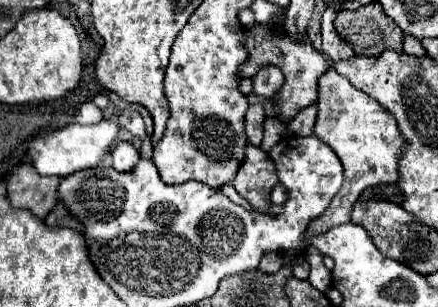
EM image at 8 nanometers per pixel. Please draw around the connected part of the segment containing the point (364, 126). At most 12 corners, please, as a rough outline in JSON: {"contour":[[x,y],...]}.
{"contour":[[333,68],[315,136],[345,180],[313,234],[349,222],[365,188],[397,182],[405,140],[377,100]]}

